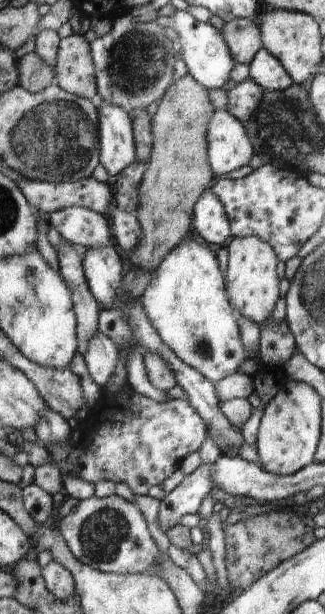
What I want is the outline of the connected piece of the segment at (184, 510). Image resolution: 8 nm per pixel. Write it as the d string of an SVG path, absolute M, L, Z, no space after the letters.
M201 464L193 473L186 475L162 501L158 510L158 526L168 532L178 525L185 514L196 514L200 503L212 488L210 469L212 465Z

